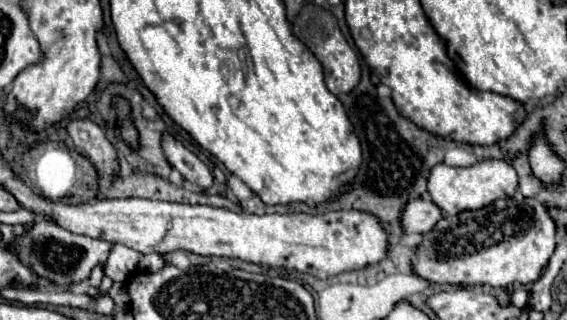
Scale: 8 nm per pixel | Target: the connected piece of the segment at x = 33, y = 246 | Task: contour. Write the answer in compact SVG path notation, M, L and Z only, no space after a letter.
M48 221L48 223L30 225L28 231L16 239L16 251L20 255L20 261L24 265L32 267L32 271L38 273L40 277L44 277L60 287L72 287L74 283L88 279L90 271L100 261L106 261L110 243L98 241L98 239L92 239L86 235L74 235L68 229L60 227L58 223Z

